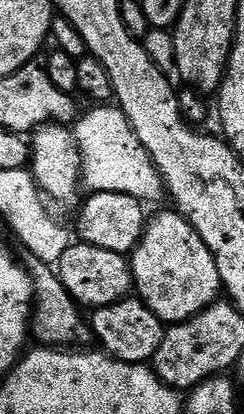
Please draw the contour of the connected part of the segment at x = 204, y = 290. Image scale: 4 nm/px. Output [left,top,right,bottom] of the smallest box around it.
[131,211,219,326]

